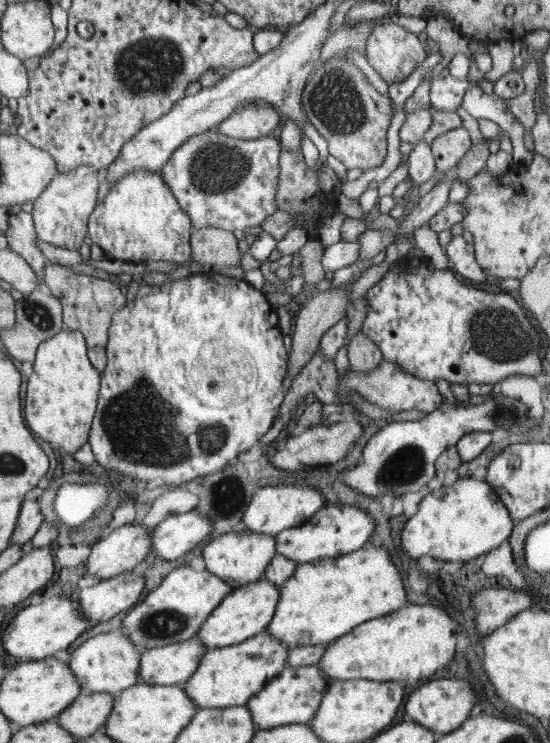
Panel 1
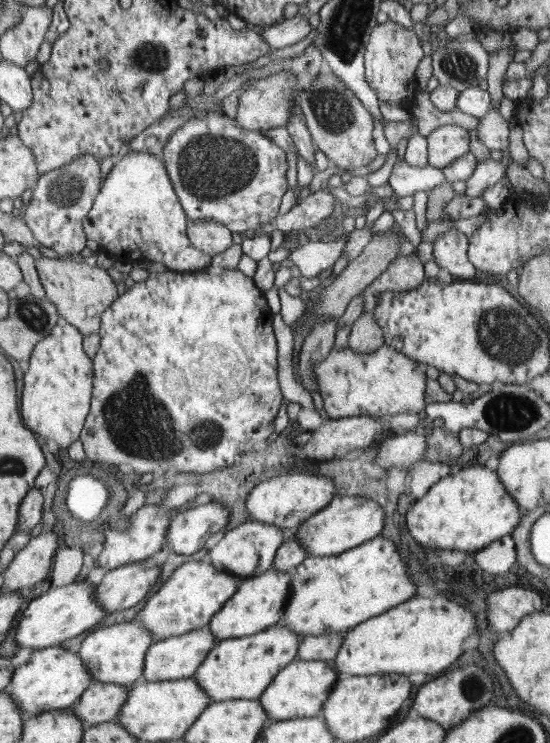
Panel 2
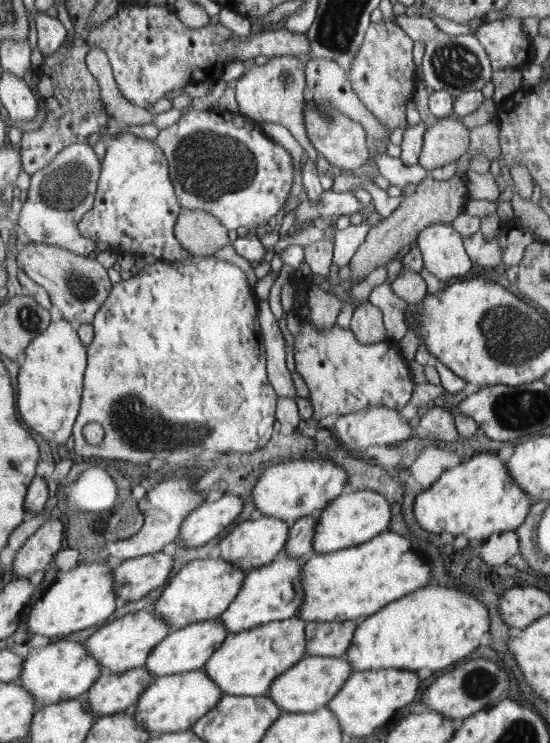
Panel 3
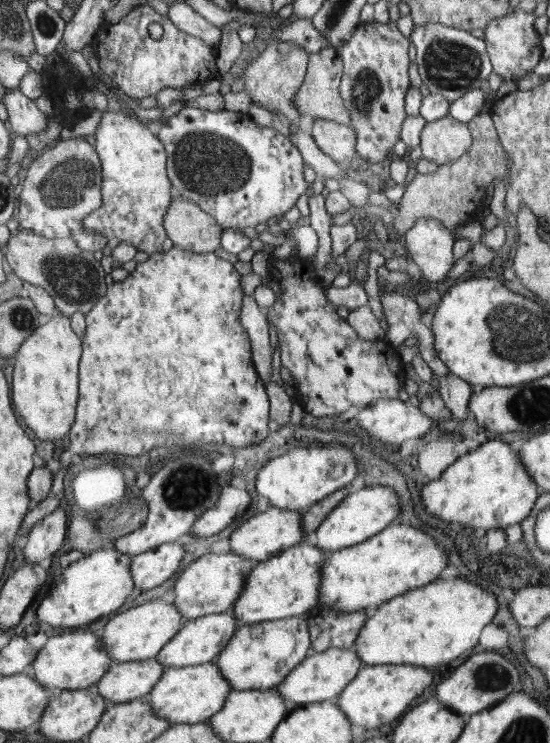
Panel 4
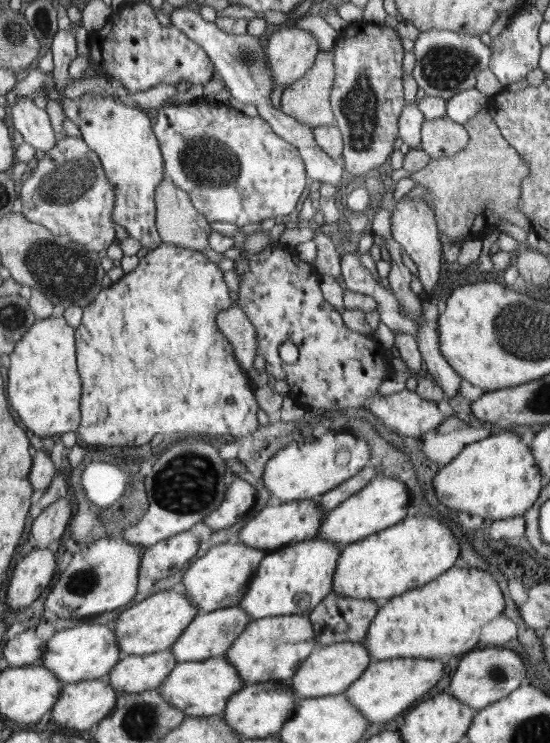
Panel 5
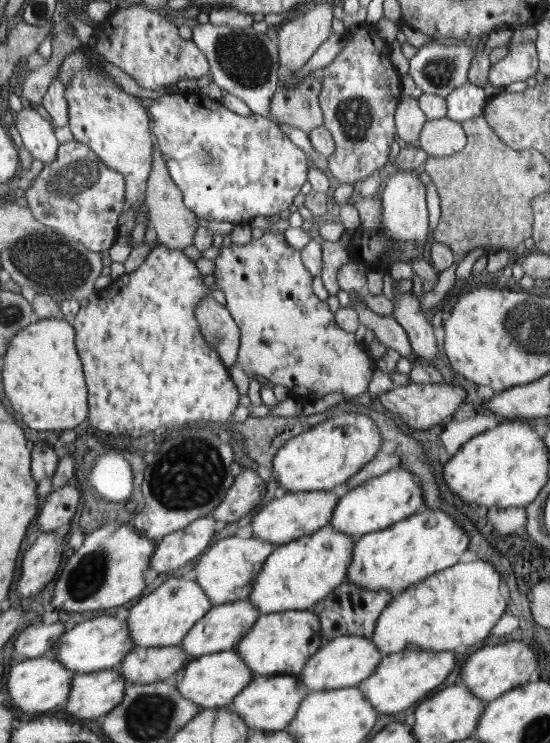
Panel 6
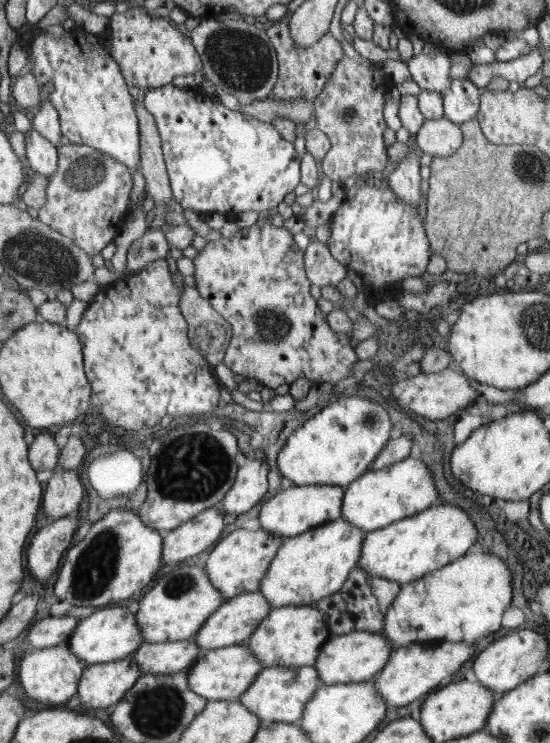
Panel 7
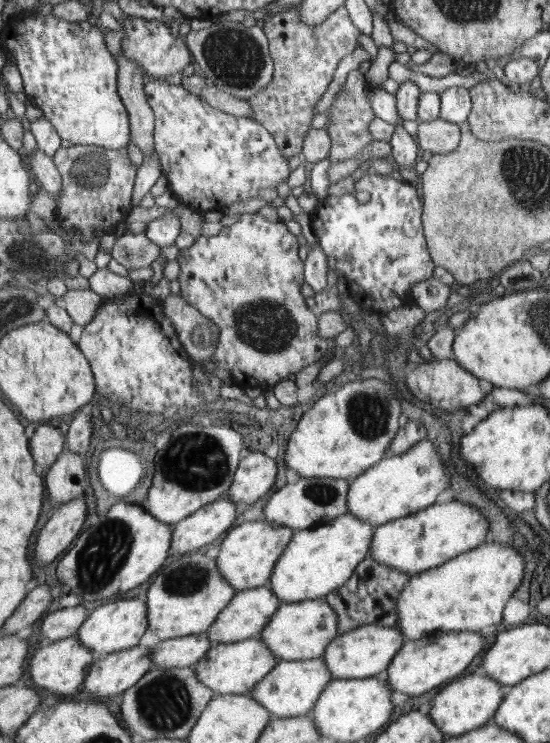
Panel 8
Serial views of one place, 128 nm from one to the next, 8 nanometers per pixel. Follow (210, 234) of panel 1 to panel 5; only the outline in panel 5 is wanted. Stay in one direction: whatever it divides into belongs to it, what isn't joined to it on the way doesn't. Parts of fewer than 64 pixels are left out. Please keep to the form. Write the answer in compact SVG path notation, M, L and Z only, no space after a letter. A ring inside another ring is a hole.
M164 177L163 184L160 184L157 190L157 208L158 216L156 224L159 234L164 243L178 247L202 251L210 246L210 233L213 232L209 226L208 220L203 214L200 214L192 204L189 195L184 190L179 189L169 178Z

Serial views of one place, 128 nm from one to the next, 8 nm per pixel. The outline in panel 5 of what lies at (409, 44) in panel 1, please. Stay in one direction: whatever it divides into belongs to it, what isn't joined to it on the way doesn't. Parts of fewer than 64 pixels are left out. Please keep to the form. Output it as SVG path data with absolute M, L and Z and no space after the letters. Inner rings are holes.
M363 20L359 23L348 25L348 27L339 34L338 41L332 51L334 52L335 80L333 81L330 91L330 104L332 104L332 112L334 112L334 125L339 127L339 130L343 132L345 148L342 158L344 160L343 170L346 173L345 178L349 179L355 176L362 176L362 174L366 173L372 174L374 170L382 170L382 164L386 164L386 160L390 160L388 156L392 154L394 142L396 142L396 138L398 138L398 118L402 116L404 109L404 96L402 96L402 54L404 54L404 48L402 48L402 42L400 42L398 34L396 34L392 28L373 25Z

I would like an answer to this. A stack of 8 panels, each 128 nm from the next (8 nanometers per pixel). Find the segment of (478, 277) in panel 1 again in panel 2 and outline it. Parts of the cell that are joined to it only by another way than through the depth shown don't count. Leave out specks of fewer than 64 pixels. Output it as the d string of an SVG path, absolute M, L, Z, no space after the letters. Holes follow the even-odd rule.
M448 230L442 232L433 242L433 258L440 268L466 280L474 277L476 268L467 255L469 243L467 235L458 230Z

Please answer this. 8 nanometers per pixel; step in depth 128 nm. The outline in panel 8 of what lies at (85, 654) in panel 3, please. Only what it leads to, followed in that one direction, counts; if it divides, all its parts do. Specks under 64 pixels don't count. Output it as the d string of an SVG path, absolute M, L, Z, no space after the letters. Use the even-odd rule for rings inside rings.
M122 595L120 598L101 602L101 605L96 607L80 625L76 637L92 651L97 659L116 651L132 649L138 645L147 627L150 627L147 614L147 603L137 597L128 598Z

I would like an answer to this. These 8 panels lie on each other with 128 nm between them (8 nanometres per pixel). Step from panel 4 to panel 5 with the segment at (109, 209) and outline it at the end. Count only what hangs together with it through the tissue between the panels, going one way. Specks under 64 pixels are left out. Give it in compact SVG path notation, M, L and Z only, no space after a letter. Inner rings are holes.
M88 93L79 97L79 102L75 104L75 107L79 109L76 124L82 132L82 139L103 159L106 175L116 188L116 208L112 212L112 219L126 229L128 236L138 239L142 247L152 251L164 243L156 224L158 216L156 188L159 188L160 184L164 182L162 180L162 172L164 172L162 164L166 164L162 148L158 148L158 142L156 142L157 136L154 136L155 132L152 132L152 122L142 108L138 106L130 108L130 102L123 102L120 98Z

